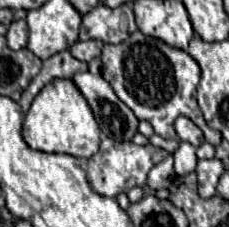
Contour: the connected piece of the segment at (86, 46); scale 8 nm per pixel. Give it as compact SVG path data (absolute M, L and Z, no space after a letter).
M89 39L89 41L79 41L79 43L75 43L69 51L71 51L71 55L73 55L75 59L89 63L93 57L99 57L99 55L101 55L101 47L103 47L101 41Z

